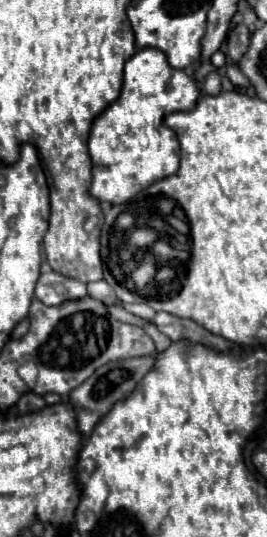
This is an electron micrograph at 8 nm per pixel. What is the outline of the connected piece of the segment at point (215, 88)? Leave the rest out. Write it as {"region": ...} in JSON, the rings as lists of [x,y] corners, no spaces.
{"region":[[[212,72],[212,74],[206,76],[204,92],[206,92],[206,94],[220,94],[220,92],[222,92],[222,80],[220,80],[220,76],[218,76],[216,72]]]}

